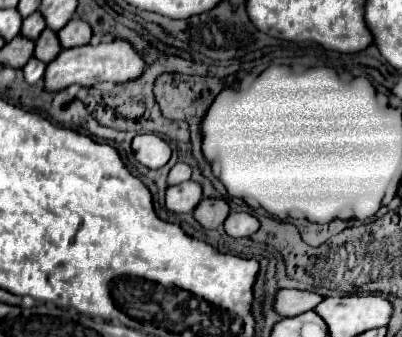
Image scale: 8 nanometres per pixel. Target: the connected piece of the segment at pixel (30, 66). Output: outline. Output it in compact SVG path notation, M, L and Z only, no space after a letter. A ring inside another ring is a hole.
M31 58L31 60L27 62L27 66L23 68L27 84L37 84L39 80L43 80L45 68L47 68L47 64L45 64L45 62L41 62L41 60L37 60L37 58Z

